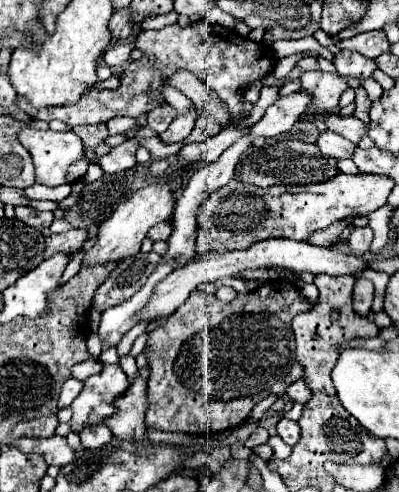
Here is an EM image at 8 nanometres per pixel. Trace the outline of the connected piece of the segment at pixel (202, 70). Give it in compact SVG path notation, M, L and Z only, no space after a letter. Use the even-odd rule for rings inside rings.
M208 19L192 21L186 27L180 27L178 23L174 23L158 31L142 31L136 37L134 47L142 51L142 57L138 61L128 63L128 67L124 69L124 75L120 77L118 89L114 91L86 89L80 103L70 107L50 107L50 109L34 109L24 97L18 97L18 107L32 119L40 119L40 121L58 119L68 125L98 125L98 123L108 123L112 117L138 119L140 115L150 113L152 109L166 103L166 99L162 97L162 87L168 85L168 79L178 69L184 69L194 73L208 87L214 87L220 101L226 103L228 107L230 121L238 121L244 117L244 111L242 111L244 89L248 89L250 83L264 79L276 65L274 51L270 51L272 49L270 45L242 39L234 29L226 29L216 23L212 27ZM150 59L154 59L154 65L150 65Z

